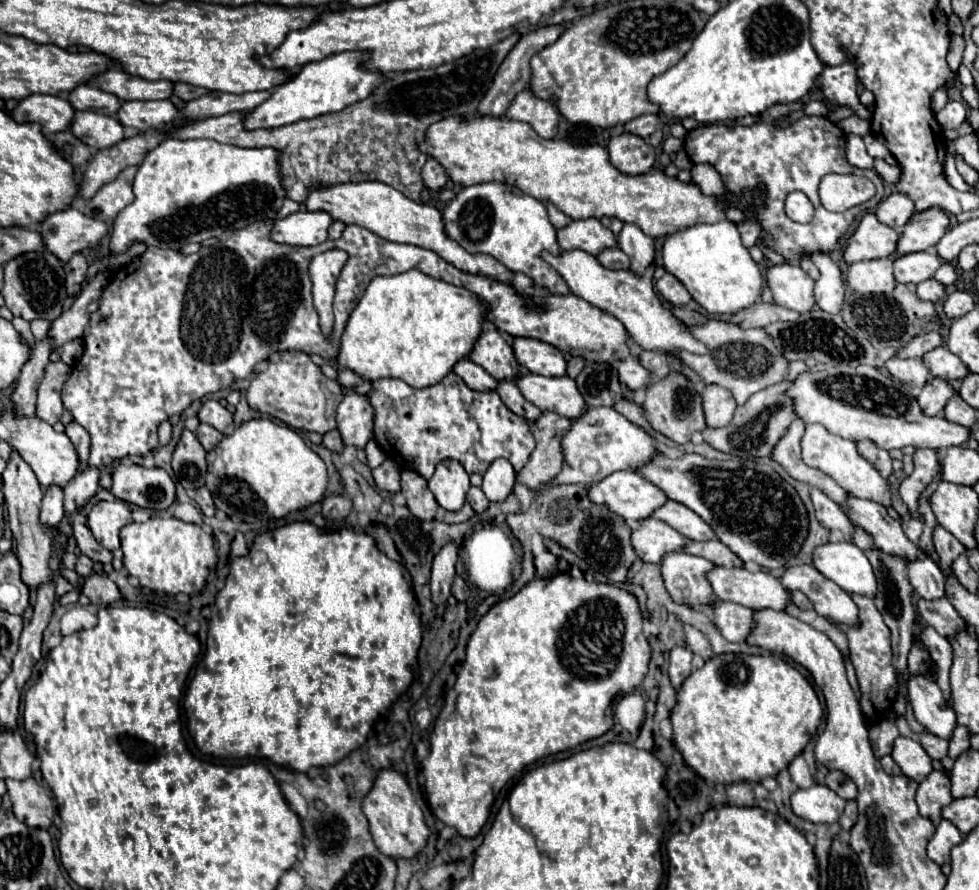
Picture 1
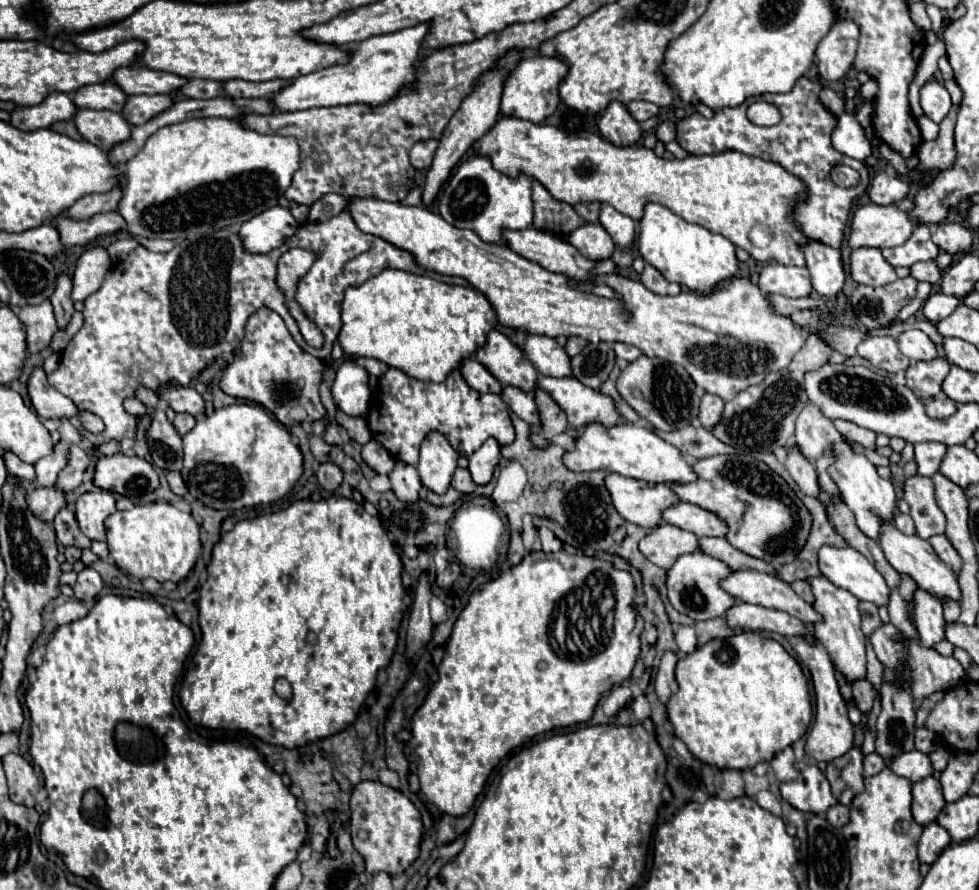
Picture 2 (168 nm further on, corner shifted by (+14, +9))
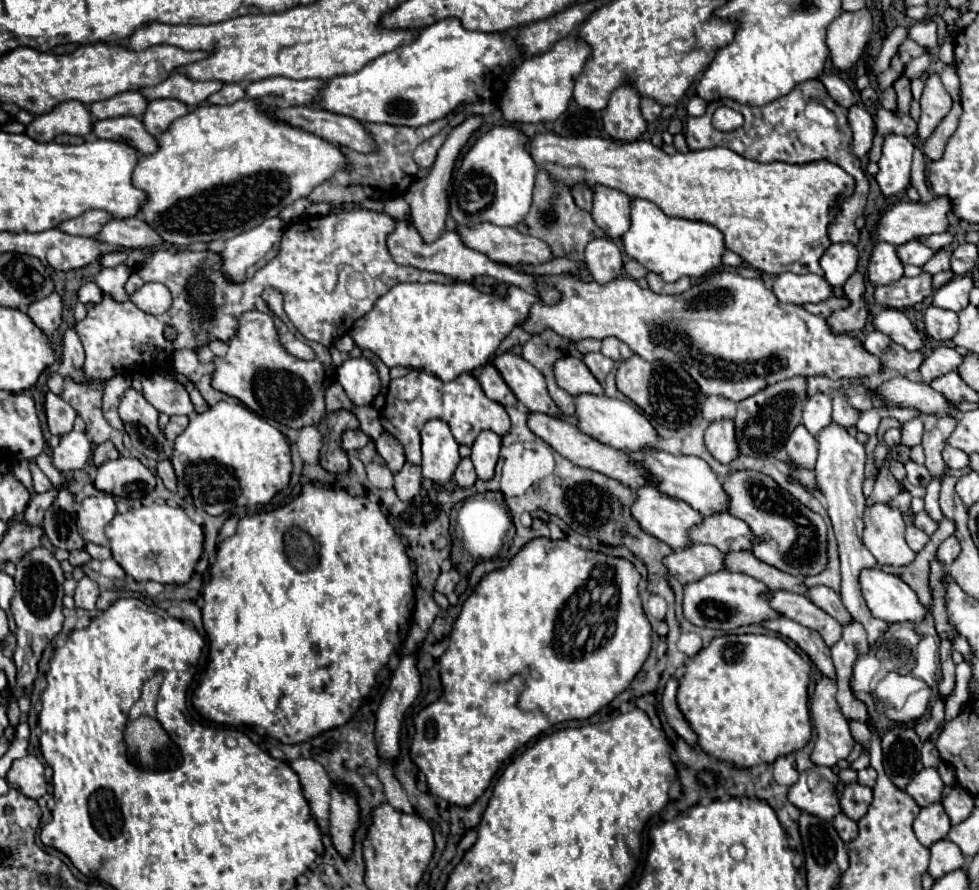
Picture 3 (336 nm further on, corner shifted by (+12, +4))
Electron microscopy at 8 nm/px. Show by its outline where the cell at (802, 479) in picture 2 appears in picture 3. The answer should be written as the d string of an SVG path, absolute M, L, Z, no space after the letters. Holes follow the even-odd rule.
M799 424L791 436L787 438L785 450L791 458L791 462L795 466L803 466L803 468L815 468L815 460L817 460L817 438L811 436L811 432L807 432L807 428L803 424Z

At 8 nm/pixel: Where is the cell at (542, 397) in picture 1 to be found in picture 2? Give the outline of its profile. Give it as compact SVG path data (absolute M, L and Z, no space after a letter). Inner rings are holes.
M539 377L537 389L551 395L551 399L567 413L571 429L581 429L591 421L599 421L607 427L621 421L611 397L585 387L573 377Z

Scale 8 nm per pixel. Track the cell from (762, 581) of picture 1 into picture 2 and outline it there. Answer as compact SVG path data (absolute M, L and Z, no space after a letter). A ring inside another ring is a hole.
M741 569L731 571L725 579L721 579L721 589L739 601L779 609L805 623L821 621L821 615L799 595L795 595L789 583L771 573Z

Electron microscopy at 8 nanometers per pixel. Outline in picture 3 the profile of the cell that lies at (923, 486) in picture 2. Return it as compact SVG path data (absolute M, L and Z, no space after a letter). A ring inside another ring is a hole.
M919 512L919 514L915 514L915 526L917 526L919 530L923 530L925 534L929 534L929 536L937 530L937 524L927 516L927 512Z

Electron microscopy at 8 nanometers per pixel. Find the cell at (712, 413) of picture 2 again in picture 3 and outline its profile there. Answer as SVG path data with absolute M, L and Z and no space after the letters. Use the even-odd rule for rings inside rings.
M731 420L711 422L705 432L707 450L721 464L729 464L739 456L739 444L735 440L735 424Z

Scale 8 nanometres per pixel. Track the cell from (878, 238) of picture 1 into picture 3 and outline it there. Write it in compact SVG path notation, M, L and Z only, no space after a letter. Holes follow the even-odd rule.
M935 196L931 202L899 202L881 216L875 240L901 246L915 238L945 232L951 210L953 204L947 196Z

